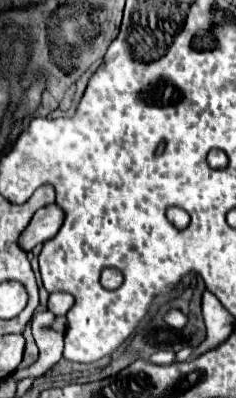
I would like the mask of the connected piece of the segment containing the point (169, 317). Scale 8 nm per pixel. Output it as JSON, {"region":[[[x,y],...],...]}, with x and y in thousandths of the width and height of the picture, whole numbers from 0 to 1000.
{"region":[[[716,776],[691,802],[699,802],[699,812],[716,812],[716,817],[742,822],[742,827],[784,822],[784,812],[792,812],[792,796],[784,796],[767,781],[750,781],[750,776]]]}

